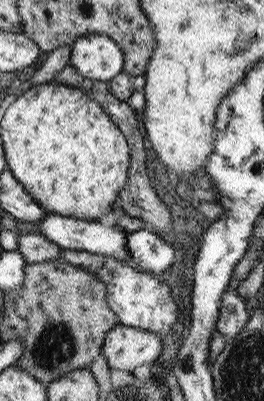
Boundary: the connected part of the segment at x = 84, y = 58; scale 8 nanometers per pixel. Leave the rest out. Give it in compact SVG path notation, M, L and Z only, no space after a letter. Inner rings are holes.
M89 33L77 37L70 45L70 64L83 77L107 83L124 71L125 54L114 38L107 34Z

